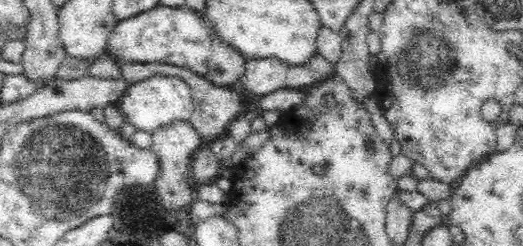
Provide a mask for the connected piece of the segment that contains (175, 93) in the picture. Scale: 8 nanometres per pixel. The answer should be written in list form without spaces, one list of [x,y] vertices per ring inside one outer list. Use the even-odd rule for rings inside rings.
[[[149,77],[133,83],[127,89],[118,107],[123,111],[125,119],[132,123],[136,130],[152,135],[163,125],[172,124],[175,121],[189,121],[193,114],[192,92],[188,84],[180,77]]]

